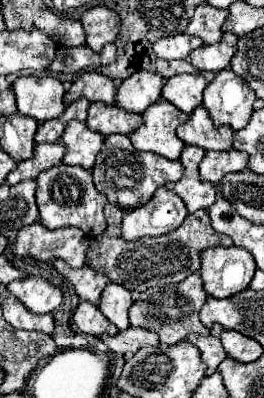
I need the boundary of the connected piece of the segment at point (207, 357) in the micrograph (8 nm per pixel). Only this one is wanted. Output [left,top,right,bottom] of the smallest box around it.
[189,325,227,375]

